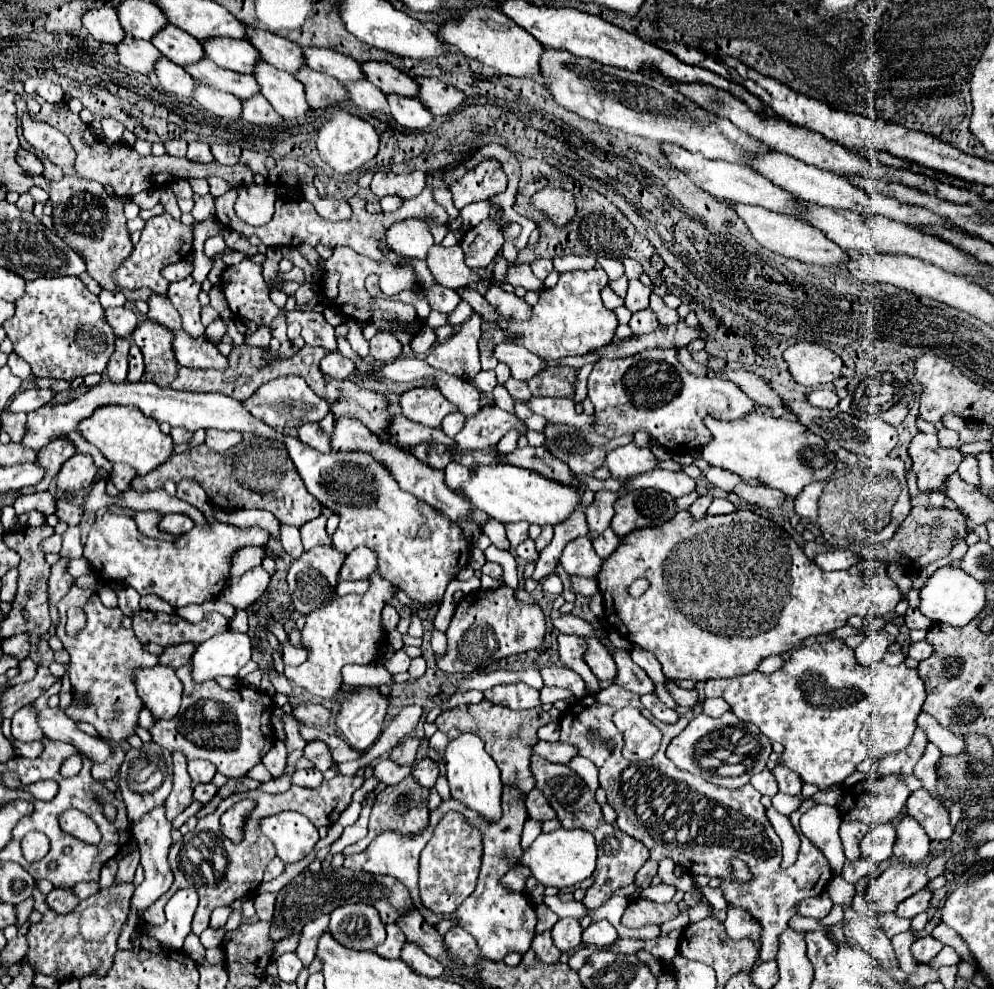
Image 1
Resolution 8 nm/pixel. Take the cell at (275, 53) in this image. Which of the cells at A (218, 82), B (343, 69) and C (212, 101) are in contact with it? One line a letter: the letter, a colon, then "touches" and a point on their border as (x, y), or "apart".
A: apart
B: touches (301, 55)
C: apart

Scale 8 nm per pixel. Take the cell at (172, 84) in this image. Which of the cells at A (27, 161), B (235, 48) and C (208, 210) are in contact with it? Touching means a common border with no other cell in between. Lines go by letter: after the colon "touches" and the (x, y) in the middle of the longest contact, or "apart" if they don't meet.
A: apart
B: apart
C: apart

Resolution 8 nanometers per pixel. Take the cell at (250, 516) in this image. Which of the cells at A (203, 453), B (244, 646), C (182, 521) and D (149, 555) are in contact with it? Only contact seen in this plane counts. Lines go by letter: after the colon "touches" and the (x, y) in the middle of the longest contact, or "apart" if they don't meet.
A: touches (250, 508)
B: apart
C: apart
D: touches (245, 526)

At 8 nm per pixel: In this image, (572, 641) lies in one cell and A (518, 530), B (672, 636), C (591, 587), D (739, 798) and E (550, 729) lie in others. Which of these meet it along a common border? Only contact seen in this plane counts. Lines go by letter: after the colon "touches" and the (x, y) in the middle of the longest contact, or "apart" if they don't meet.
A: apart
B: apart
C: apart
D: touches (594, 693)
E: apart

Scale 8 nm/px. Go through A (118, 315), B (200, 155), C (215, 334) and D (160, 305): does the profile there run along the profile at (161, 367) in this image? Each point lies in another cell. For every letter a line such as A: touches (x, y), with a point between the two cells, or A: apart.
A: touches (135, 326)
B: apart
C: apart
D: touches (159, 323)

